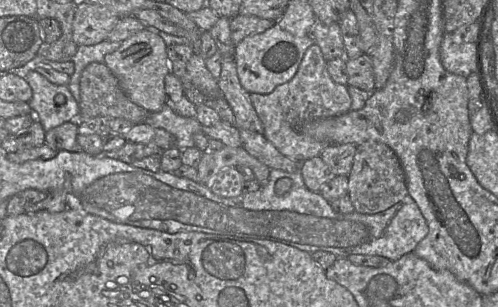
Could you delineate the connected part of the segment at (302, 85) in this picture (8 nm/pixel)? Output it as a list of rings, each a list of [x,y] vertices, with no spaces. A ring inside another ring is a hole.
[[[315,43],[305,52],[294,77],[278,85],[269,94],[250,94],[251,102],[263,124],[264,136],[284,156],[302,163],[320,156],[328,144],[315,140],[300,131],[300,127],[318,119],[340,116],[350,111],[352,99],[348,86],[334,82],[327,70],[320,47]]]

